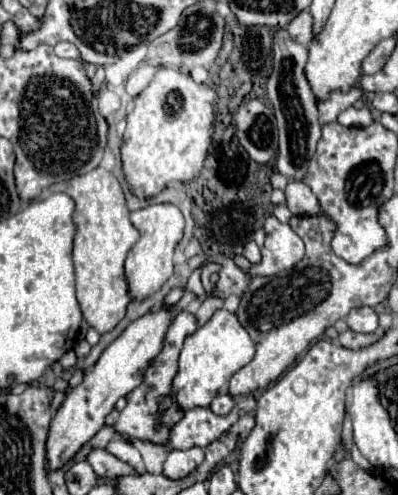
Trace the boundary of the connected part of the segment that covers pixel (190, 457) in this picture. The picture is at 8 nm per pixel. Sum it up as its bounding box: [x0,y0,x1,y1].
[163,448,203,478]

